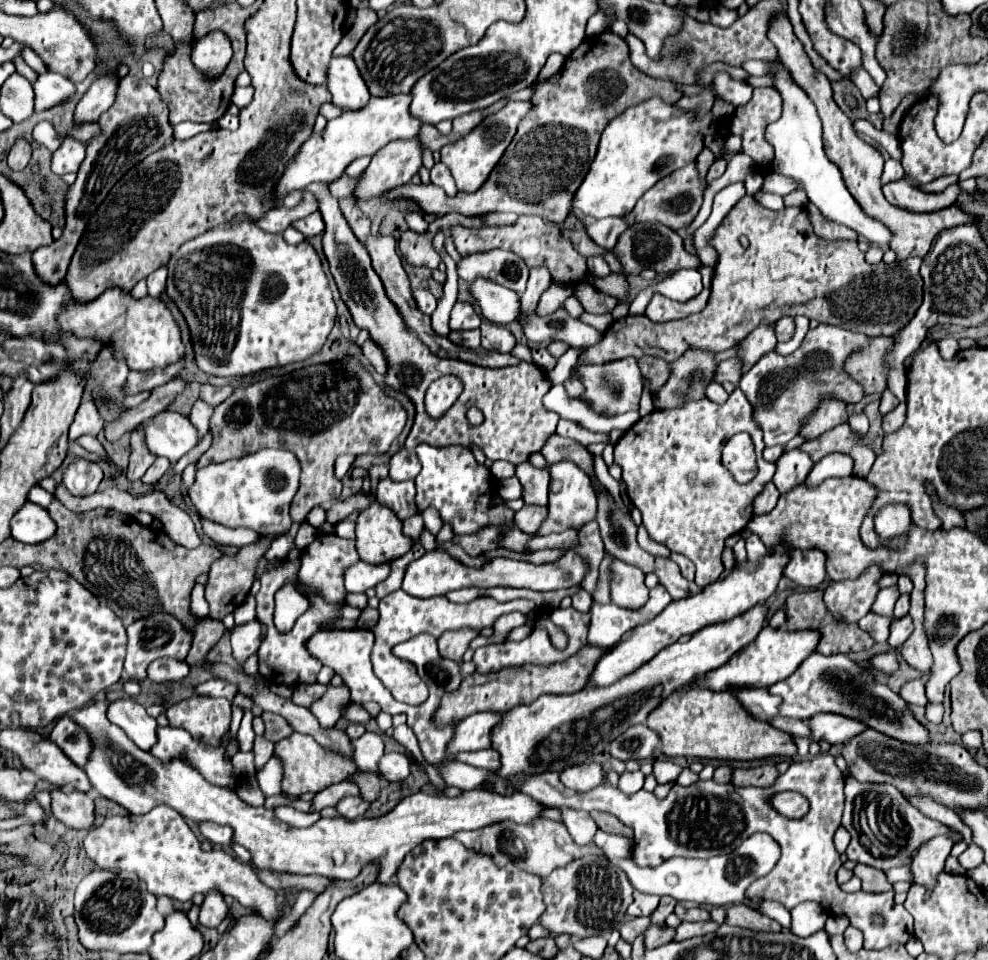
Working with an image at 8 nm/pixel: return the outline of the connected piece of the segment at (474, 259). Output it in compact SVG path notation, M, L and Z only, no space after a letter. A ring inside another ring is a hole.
M490 250L476 252L474 256L466 256L456 262L458 276L466 282L482 276L486 280L494 280L500 286L506 286L518 294L524 294L528 280L528 266L520 256L508 250Z

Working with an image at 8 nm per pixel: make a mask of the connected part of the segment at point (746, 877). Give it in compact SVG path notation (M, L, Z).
M752 834L748 836L734 852L714 856L708 860L700 858L682 858L682 856L672 856L658 868L638 868L634 864L632 856L620 858L618 866L626 872L630 884L644 892L644 894L656 894L656 896L672 896L674 900L692 900L702 906L728 906L736 902L744 902L744 890L758 878L766 876L774 864L780 858L780 846L774 842L772 836L768 834Z

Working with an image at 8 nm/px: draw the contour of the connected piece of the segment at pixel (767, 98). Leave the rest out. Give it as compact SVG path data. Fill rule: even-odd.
M774 88L754 90L752 100L738 108L730 120L730 132L742 136L744 154L748 154L758 168L764 168L774 158L774 150L764 140L766 126L780 118L782 98Z

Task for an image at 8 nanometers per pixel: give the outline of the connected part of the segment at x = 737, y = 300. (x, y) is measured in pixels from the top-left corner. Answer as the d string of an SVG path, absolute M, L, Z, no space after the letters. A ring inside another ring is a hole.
M750 194L742 196L734 204L734 208L724 216L722 224L714 232L710 246L718 252L718 264L712 278L712 292L708 304L702 312L686 316L682 320L672 320L664 324L652 324L646 316L626 316L616 320L602 336L602 340L590 346L572 368L572 378L578 378L578 364L606 364L610 360L656 356L660 358L660 350L670 354L672 360L678 360L690 348L710 348L710 352L724 352L744 340L754 328L762 324L776 324L784 316L806 316L810 320L818 320L820 324L830 324L838 328L846 328L848 332L858 332L866 336L894 336L900 328L904 328L916 314L922 304L922 276L920 264L922 258L908 258L904 262L892 264L868 264L864 260L864 252L860 252L856 242L838 240L830 242L816 236L810 214L804 206L798 208L782 208L768 210L754 202ZM746 236L750 240L748 248L742 248L738 238Z

